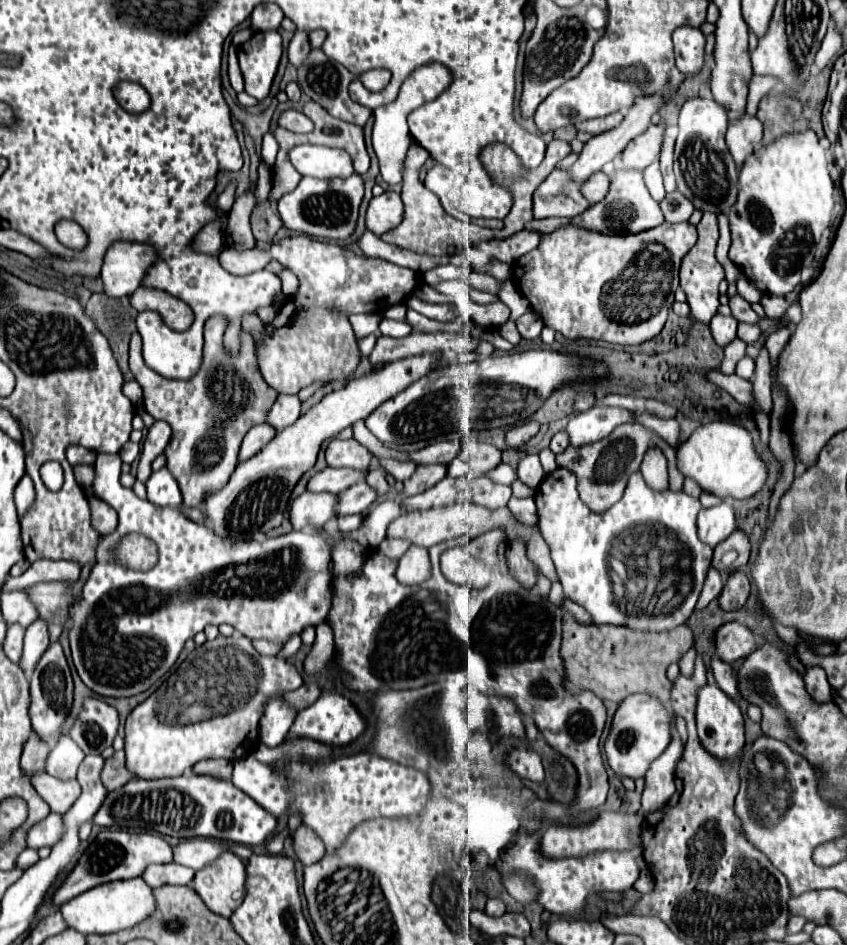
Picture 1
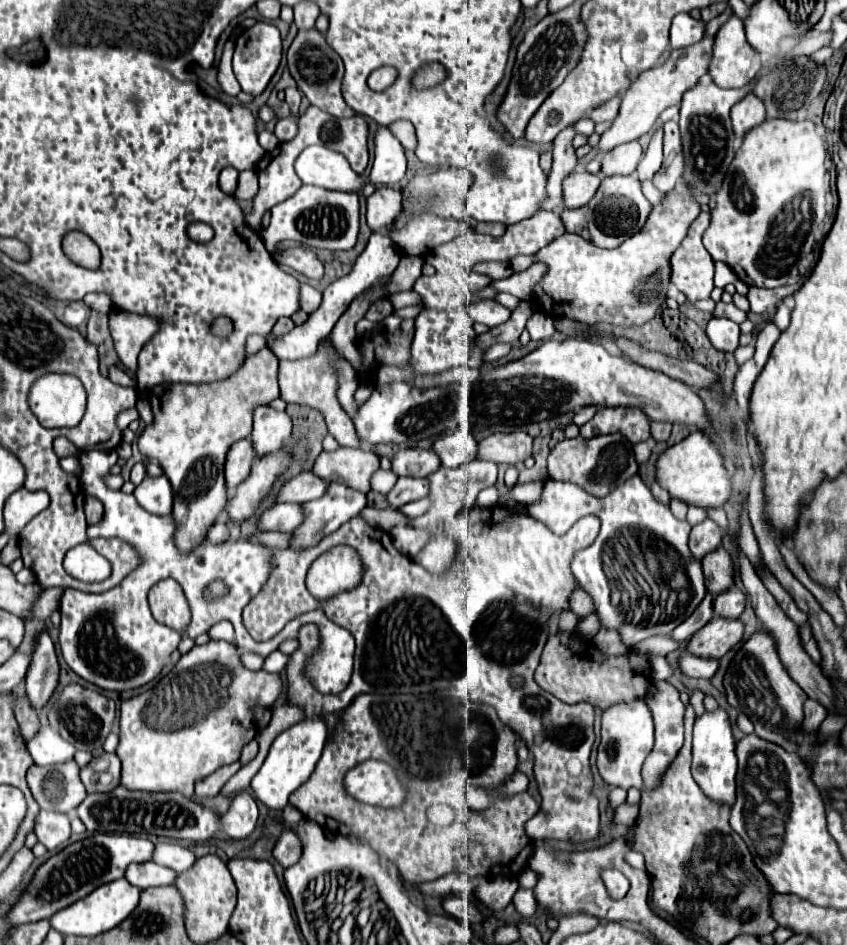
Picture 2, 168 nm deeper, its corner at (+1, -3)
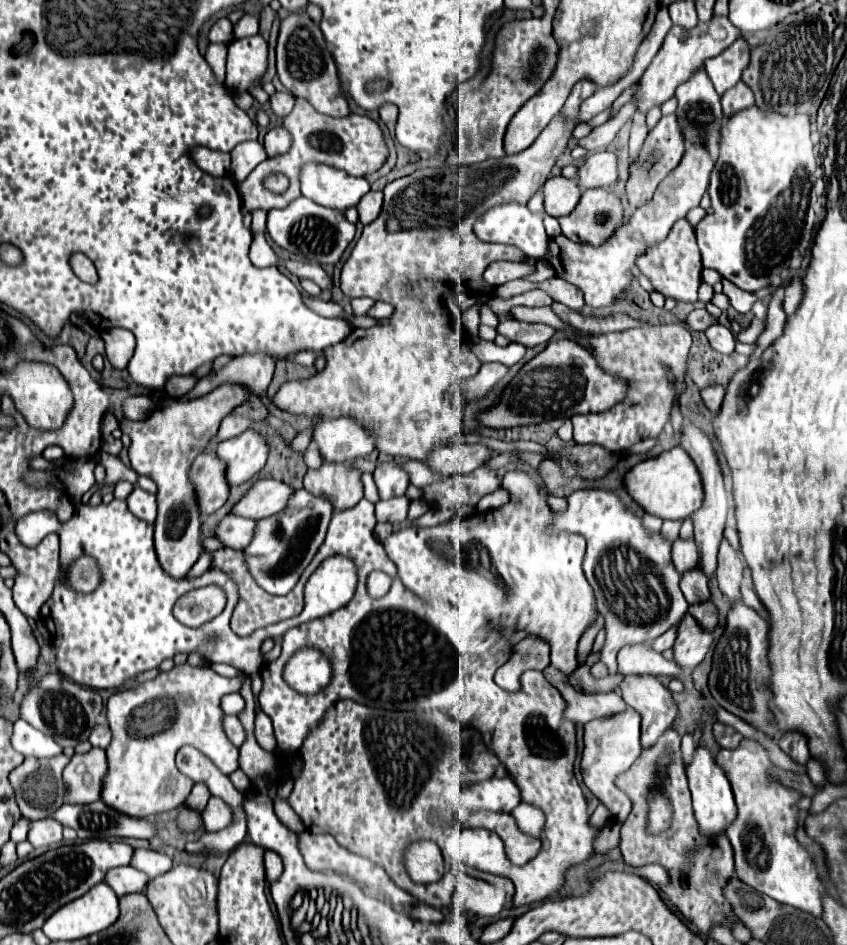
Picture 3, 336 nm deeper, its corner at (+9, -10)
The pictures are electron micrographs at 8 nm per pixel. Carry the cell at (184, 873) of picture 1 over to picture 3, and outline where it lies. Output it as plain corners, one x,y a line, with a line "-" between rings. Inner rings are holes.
122,866
122,868
114,868
110,872
106,872
106,880
104,880
118,896
124,894
132,894
132,892
144,892
146,884
148,884
148,876
138,872
132,866

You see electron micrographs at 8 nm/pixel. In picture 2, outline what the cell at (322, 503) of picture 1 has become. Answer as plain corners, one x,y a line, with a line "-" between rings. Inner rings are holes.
278,503
260,517
262,531
294,531
302,525
302,505

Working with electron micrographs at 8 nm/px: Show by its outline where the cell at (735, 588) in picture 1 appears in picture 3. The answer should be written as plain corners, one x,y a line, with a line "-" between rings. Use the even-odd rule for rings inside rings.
702,602
702,604
694,604
688,608
688,612
698,620
698,624
702,624
702,628
706,628
708,632
718,624
718,616
716,616
716,608
712,602

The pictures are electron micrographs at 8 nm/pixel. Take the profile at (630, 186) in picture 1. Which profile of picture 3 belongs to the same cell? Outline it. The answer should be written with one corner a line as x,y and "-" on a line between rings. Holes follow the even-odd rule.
608,188
586,190
568,216
560,218
562,234
570,240
580,240
600,246
622,224
622,204

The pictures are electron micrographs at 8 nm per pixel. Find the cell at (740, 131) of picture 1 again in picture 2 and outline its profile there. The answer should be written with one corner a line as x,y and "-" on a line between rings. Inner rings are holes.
746,95
742,101
738,101
730,113
732,119
732,127
738,139
744,139
744,133
762,125
762,121
766,119
764,113
764,105
756,95

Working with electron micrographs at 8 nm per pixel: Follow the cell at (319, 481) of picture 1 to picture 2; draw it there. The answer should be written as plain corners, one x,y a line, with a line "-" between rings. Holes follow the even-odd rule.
304,471
300,475
296,475
294,479
290,479
280,495
278,495
278,503
306,503
306,501
312,501
312,499
318,499
322,497
322,493
326,493
330,481
326,479
320,479
318,475
314,475
312,471

